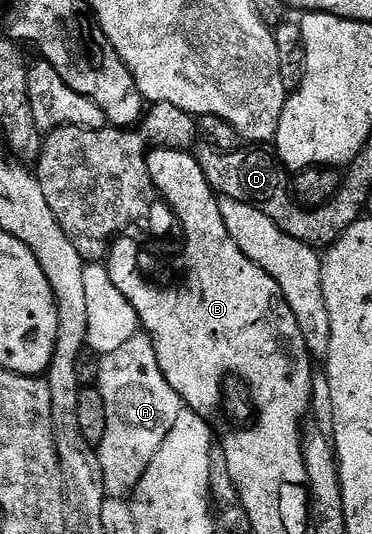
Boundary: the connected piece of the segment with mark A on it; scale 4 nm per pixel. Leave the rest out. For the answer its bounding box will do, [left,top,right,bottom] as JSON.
[95,331,182,499]

